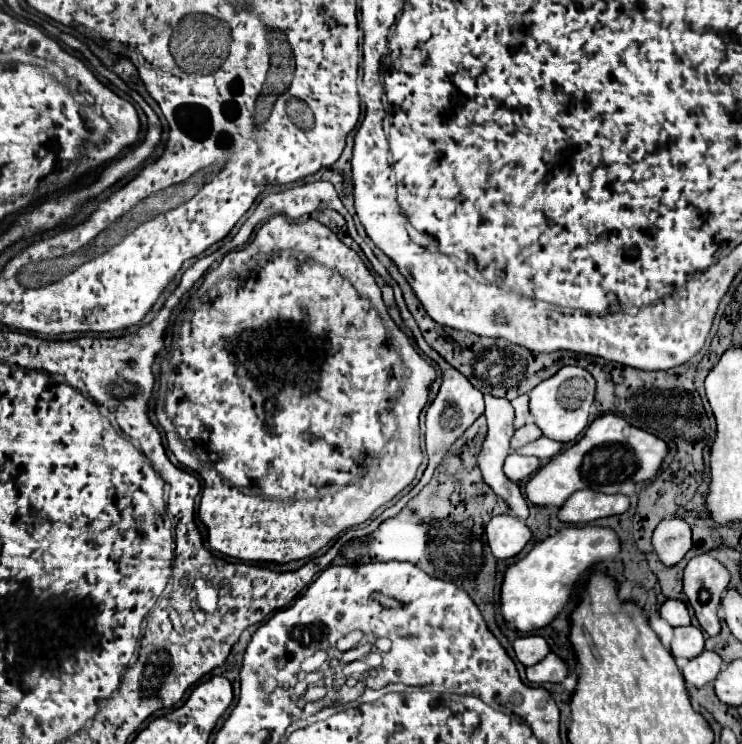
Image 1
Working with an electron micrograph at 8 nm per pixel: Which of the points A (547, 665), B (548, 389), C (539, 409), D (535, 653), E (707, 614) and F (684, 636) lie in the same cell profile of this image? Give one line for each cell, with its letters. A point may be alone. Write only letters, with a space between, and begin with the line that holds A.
A
B C
D
E
F

